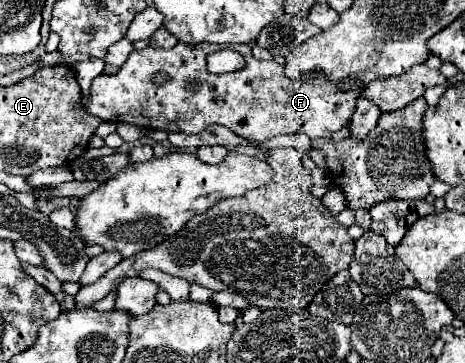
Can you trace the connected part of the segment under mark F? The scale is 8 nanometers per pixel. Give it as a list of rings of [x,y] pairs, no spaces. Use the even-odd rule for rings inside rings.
[[[178,42],[170,50],[152,48],[152,46],[148,46],[144,50],[132,50],[128,60],[122,64],[122,68],[116,74],[96,76],[92,82],[92,90],[90,90],[90,102],[86,102],[84,98],[80,102],[90,114],[94,114],[102,120],[108,120],[108,122],[128,122],[128,124],[148,128],[148,130],[186,132],[186,134],[198,134],[208,124],[222,124],[242,138],[254,138],[260,142],[264,142],[272,136],[294,134],[294,132],[304,132],[308,138],[330,138],[336,130],[344,128],[350,122],[350,118],[356,110],[356,100],[360,98],[360,90],[364,88],[364,84],[360,80],[352,78],[350,90],[342,90],[344,82],[330,80],[324,74],[314,74],[304,80],[290,80],[286,76],[282,64],[278,64],[274,60],[256,60],[252,56],[252,48],[248,44],[230,44],[228,48],[242,54],[242,58],[246,60],[246,66],[242,70],[218,74],[218,76],[210,74],[206,70],[206,56],[212,52],[218,52],[220,44],[202,42],[196,48],[190,48],[188,44]],[[156,72],[168,74],[170,80],[164,86],[156,86],[152,82],[152,76]]]

